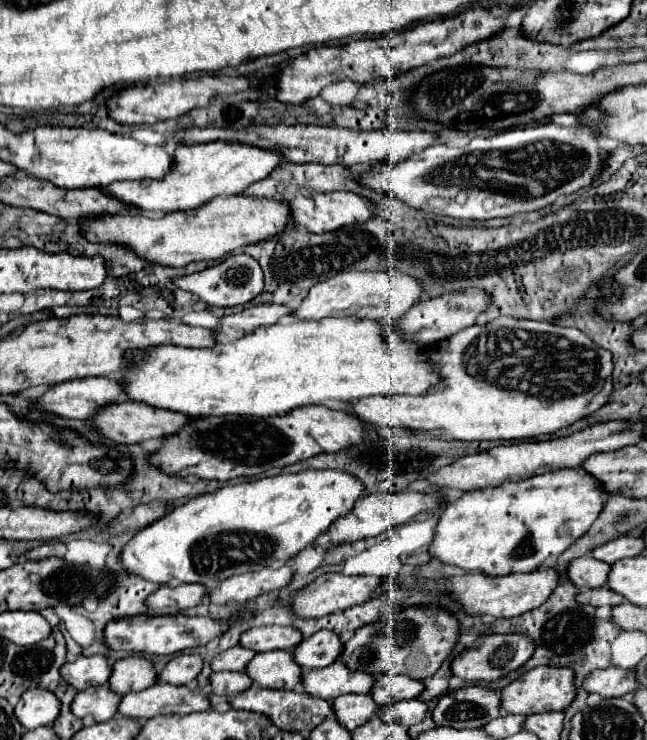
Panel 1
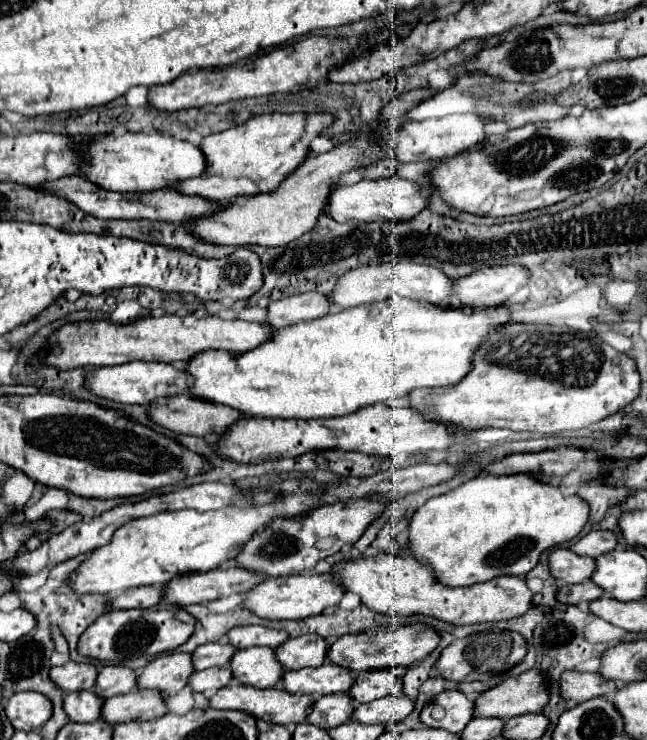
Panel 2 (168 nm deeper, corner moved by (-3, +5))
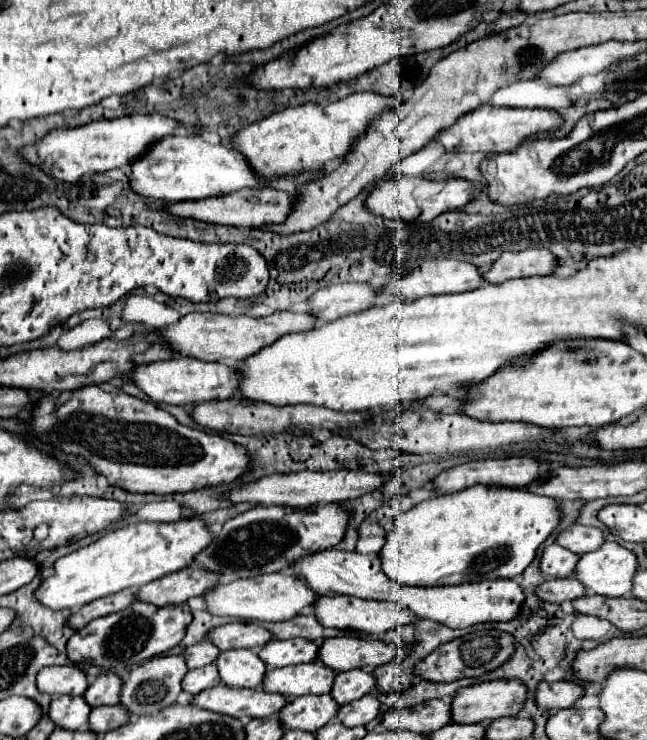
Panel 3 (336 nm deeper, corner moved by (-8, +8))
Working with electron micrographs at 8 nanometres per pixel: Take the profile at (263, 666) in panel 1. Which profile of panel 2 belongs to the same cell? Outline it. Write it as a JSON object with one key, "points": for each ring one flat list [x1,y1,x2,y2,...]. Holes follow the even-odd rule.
{"points":[[270,647,240,649,230,661,234,679,260,689,276,687,282,679,282,667,276,663,276,659,272,659,272,651,274,649]]}

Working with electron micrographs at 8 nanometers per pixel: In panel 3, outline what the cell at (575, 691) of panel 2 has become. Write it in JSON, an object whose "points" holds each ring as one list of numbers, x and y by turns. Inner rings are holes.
{"points":[[541,682,535,690,535,702,539,708,555,710,569,708,583,696,583,688,577,682]]}

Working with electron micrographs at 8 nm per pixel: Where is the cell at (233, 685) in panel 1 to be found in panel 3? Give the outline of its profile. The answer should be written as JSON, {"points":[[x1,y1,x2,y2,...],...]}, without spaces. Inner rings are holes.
{"points":[[207,664,203,668,197,668,197,670,189,670,183,678,183,690,189,692,189,694,199,694,203,692,205,688,211,688,211,686,217,686,221,682,219,678,219,672,217,672,217,666,215,664]]}

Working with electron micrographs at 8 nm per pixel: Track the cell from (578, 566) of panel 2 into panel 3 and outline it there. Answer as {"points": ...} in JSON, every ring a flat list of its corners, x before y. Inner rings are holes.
{"points":[[551,544,543,550,543,556,541,556,541,572,543,576,553,576,553,578,567,578,573,574,575,570,575,564,577,564,579,556,557,546,557,544]]}

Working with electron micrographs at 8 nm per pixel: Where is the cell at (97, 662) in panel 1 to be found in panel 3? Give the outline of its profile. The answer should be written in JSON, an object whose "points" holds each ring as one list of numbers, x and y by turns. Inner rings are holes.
{"points":[[47,666,37,674,37,688,49,696,81,696,87,690,87,678,77,666]]}

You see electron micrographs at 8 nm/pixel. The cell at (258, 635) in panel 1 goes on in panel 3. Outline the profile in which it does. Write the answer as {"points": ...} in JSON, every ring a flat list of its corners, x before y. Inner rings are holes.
{"points":[[229,622,223,626,213,628,209,634,209,642,213,642,219,650,231,650,231,648,251,648,259,650,265,642,269,642,271,632,261,628,253,622]]}

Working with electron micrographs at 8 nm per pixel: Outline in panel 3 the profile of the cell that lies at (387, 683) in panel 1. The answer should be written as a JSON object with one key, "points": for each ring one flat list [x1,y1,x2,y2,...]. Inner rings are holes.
{"points":[[349,670,349,672,339,672,335,676,329,694,339,706,343,706,349,704,351,700,359,700,373,688,375,688,375,678,371,676,369,670]]}

